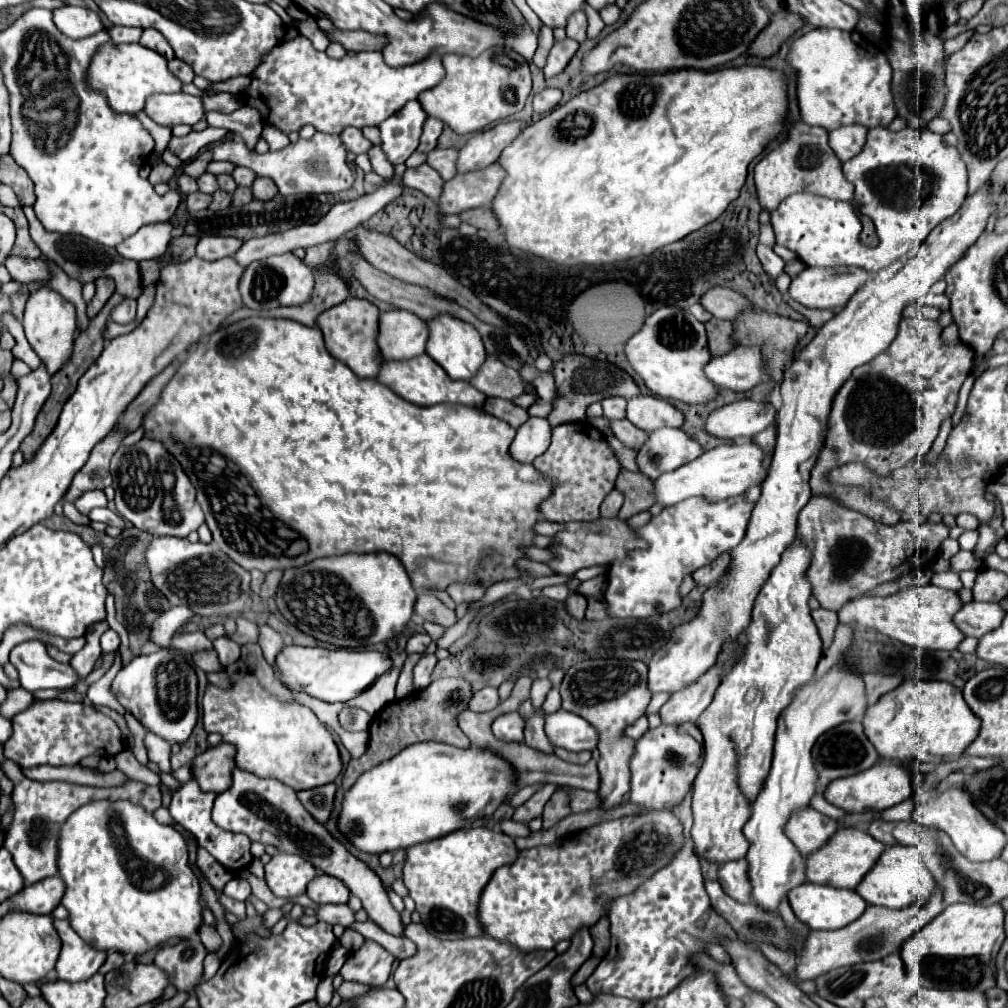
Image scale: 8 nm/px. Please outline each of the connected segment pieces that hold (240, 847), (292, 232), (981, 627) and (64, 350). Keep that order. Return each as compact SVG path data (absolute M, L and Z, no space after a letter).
M188 781L182 785L182 789L178 789L170 801L170 815L174 821L178 821L182 827L186 827L196 839L198 845L204 847L210 855L216 857L218 863L222 863L226 869L230 871L244 871L248 869L248 865L252 863L252 853L250 853L250 845L252 841L248 839L248 835L244 833L230 833L222 827L218 827L212 819L210 819L210 811L212 811L212 803L214 803L216 795L214 793L204 793L200 791L200 787L196 785L196 781Z
M384 185L380 189L376 189L374 193L366 193L362 195L360 199L354 199L354 201L344 201L344 203L336 203L318 223L312 223L312 225L300 225L300 227L294 227L294 229L288 229L284 233L272 233L272 235L266 235L266 237L258 237L258 239L250 239L250 241L244 241L244 245L240 247L240 251L236 253L236 261L242 265L242 267L248 267L248 263L256 261L256 259L266 259L268 255L280 255L280 253L288 253L288 251L294 251L298 247L310 247L310 245L320 245L320 243L326 243L326 241L334 241L346 233L350 233L352 229L356 229L360 223L364 223L366 219L370 219L374 213L378 213L384 205L392 203L392 199L396 199L398 195L402 193L402 185Z
M970 601L960 607L960 611L954 615L956 627L968 637L980 637L992 629L996 629L1004 619L1004 611L998 603L978 603Z
M46 283L28 295L22 323L24 323L28 343L38 353L38 357L44 363L48 363L48 371L52 375L52 371L56 371L56 367L60 367L60 363L64 363L64 359L68 359L68 355L72 353L72 339L76 335L74 305Z

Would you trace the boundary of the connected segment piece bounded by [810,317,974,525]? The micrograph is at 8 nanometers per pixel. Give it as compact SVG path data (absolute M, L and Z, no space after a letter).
M902 317L890 349L874 361L856 367L836 391L828 415L824 447L818 453L818 461L810 475L814 497L836 499L836 503L886 525L896 525L900 521L896 511L888 511L888 507L864 499L864 495L856 495L856 491L836 491L836 487L828 487L828 483L824 483L824 471L848 461L860 461L868 463L878 475L888 475L896 467L910 465L914 459L930 451L940 421L954 413L958 391L966 375L972 371L974 353L964 341L940 341L940 333L942 329L936 320Z

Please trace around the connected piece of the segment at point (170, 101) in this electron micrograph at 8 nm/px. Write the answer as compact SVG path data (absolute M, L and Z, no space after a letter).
M186 93L172 95L152 95L148 107L144 109L156 123L174 127L178 123L194 125L204 119L204 103L200 97Z

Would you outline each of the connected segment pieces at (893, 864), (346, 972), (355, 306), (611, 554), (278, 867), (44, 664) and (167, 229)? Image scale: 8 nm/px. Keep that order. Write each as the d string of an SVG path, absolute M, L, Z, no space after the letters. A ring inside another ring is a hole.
M888 847L884 855L880 855L880 863L872 867L872 871L862 879L856 891L864 897L868 905L888 907L888 909L906 909L910 905L926 905L936 889L936 879L924 865L916 847Z
M366 941L358 951L348 955L348 961L342 967L342 977L346 981L360 981L372 987L384 985L390 977L394 957L378 943Z
M354 297L354 299L346 299L344 303L324 311L318 319L318 327L324 333L324 343L326 343L326 349L330 351L330 355L340 359L362 379L374 379L380 371L380 353L378 353L378 345L376 345L378 317L380 317L380 311L376 305L372 305L366 299ZM374 325L376 325L376 335L374 335L374 331L370 335L364 333L364 331L374 329Z
M596 519L596 521L572 521L564 523L564 529L554 535L552 545L548 547L552 551L552 559L548 561L548 567L558 575L574 575L582 567L594 567L602 563L612 563L614 559L620 559L630 551L630 547L644 547L646 543L634 537L634 531L628 529L626 521L622 519Z
M276 853L266 863L266 883L276 897L298 897L306 893L306 885L318 875L312 863L300 855Z
M38 639L18 643L10 651L10 663L16 667L20 675L20 685L26 691L72 689L80 681L84 681L84 677L76 675L76 671L68 663L58 663L50 659L44 643Z
M154 223L140 227L134 235L126 237L116 251L124 259L132 261L144 261L144 259L156 259L164 255L170 239L172 239L172 225L170 223Z

